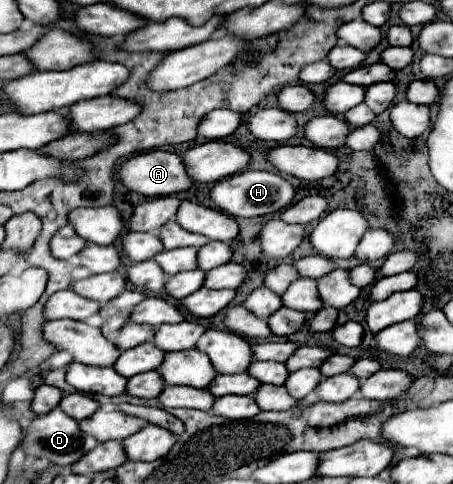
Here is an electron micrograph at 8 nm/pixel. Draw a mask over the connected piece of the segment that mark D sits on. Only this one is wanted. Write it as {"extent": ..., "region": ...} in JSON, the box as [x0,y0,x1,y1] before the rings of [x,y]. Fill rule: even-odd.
{"extent":[23,407,97,467],"region":[[[57,407],[57,409],[53,409],[47,415],[39,415],[31,423],[29,431],[23,437],[23,443],[25,443],[25,453],[27,455],[41,457],[41,459],[47,459],[47,461],[51,461],[55,465],[67,467],[67,465],[77,463],[83,455],[87,455],[97,445],[97,439],[87,435],[87,433],[83,433],[79,429],[79,423],[73,417],[69,417],[67,413],[63,413],[63,409]]]}

